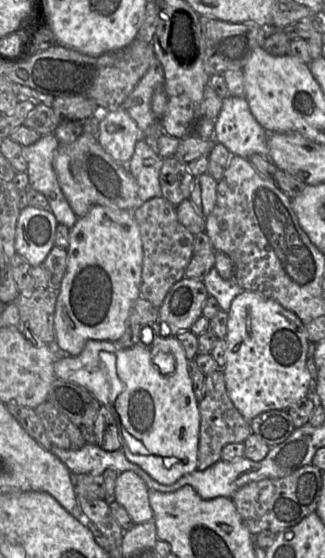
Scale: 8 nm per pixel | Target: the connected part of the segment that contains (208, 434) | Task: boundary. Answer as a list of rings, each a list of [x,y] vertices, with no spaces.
[[[222,369],[206,375],[205,396],[199,402],[200,434],[198,448],[198,470],[205,470],[221,460],[222,450],[230,443],[244,443],[251,435],[250,422],[246,420],[228,396]]]

